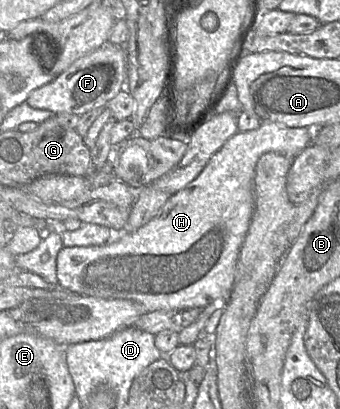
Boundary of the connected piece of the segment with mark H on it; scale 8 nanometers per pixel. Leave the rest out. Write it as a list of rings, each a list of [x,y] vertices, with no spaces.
[[[261,122],[259,128],[251,131],[237,131],[224,145],[209,159],[208,163],[200,174],[187,184],[184,188],[176,192],[166,201],[158,214],[147,224],[135,231],[115,232],[115,237],[103,245],[88,247],[65,247],[59,251],[56,259],[57,283],[62,287],[81,296],[96,297],[103,299],[126,299],[140,304],[146,312],[159,310],[177,310],[186,308],[204,308],[211,303],[224,303],[229,300],[231,291],[235,283],[236,265],[241,246],[250,226],[251,218],[255,208],[254,176],[255,167],[259,157],[266,152],[277,152],[295,158],[314,139],[314,129],[290,128],[273,122]]]

